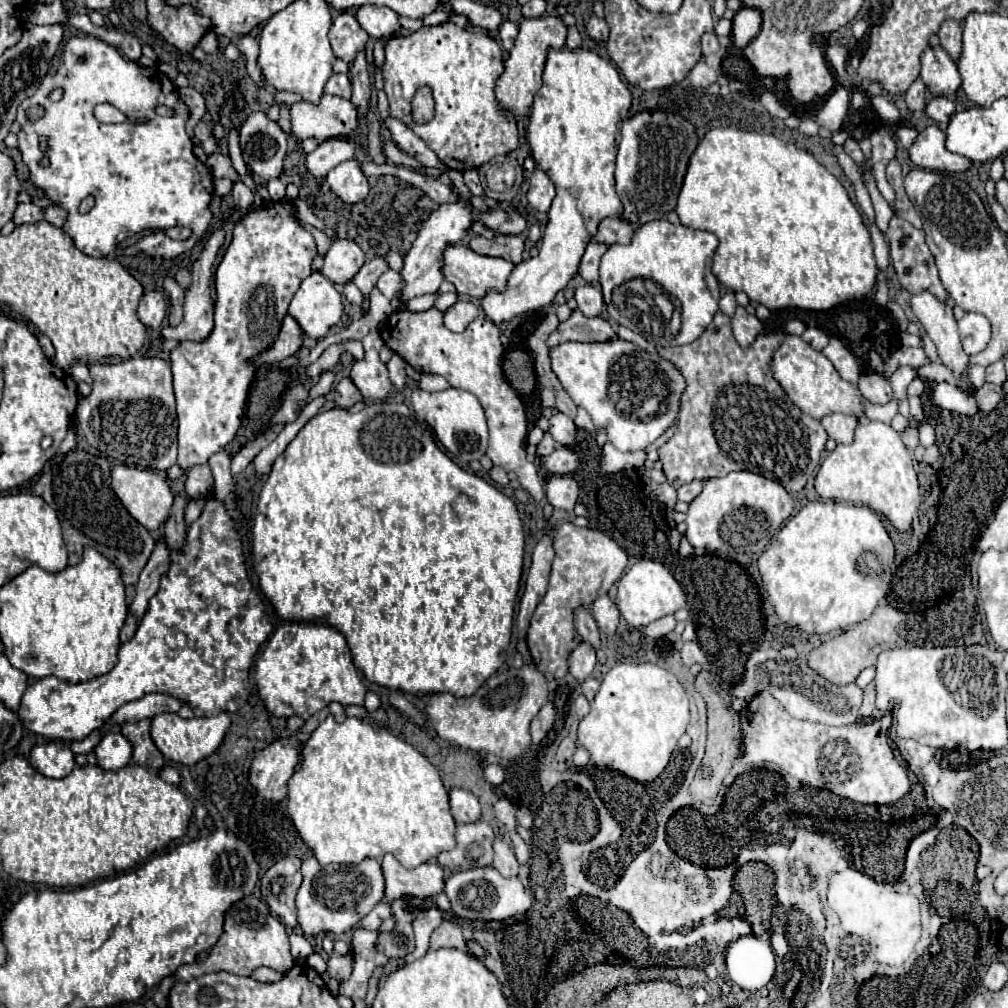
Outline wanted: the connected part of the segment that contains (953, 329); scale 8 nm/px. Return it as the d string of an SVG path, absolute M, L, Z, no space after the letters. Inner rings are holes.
M930 292L914 294L914 296L910 298L910 304L912 304L912 310L914 310L916 318L918 318L920 324L924 326L926 334L928 334L930 340L934 342L942 364L944 364L946 368L950 368L954 376L964 376L964 382L966 382L966 386L968 386L970 390L978 390L978 388L984 384L984 366L978 366L978 364L972 366L970 360L968 360L968 354L964 354L962 344L960 344L960 334L958 334L956 318L954 318L954 314L952 314L952 306L940 302L936 296L930 296Z

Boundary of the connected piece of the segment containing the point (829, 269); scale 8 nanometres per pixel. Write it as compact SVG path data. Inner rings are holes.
M734 126L712 128L690 160L676 214L684 226L712 232L720 240L712 266L718 282L734 292L746 292L750 300L770 310L830 310L842 302L866 298L876 284L878 268L870 230L846 188L812 154L784 144L772 134L746 132Z

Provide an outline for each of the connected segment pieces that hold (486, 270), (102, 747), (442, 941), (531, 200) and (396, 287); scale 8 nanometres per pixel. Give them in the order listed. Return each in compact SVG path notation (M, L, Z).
M454 244L446 248L444 252L444 278L456 286L456 292L460 296L468 296L472 300L484 298L488 292L504 292L506 290L506 280L510 272L514 270L514 264L504 258L494 258L494 256L482 256L470 250L468 246Z
M108 732L94 748L98 766L104 770L120 770L132 758L132 746L120 732Z
M444 920L430 936L430 948L438 950L438 948L458 948L458 950L466 950L466 940L462 936L462 928L454 922Z
M540 168L530 178L530 188L528 188L526 198L528 198L528 204L538 212L548 212L554 200L554 184L546 176L546 172L542 172Z
M394 270L384 272L384 274L378 278L378 288L380 288L380 292L390 300L392 310L394 310L394 308L398 310L398 308L406 306L406 302L400 300L400 292L402 292L402 288L404 288L404 280L402 280L402 276L400 276L398 272L394 272Z

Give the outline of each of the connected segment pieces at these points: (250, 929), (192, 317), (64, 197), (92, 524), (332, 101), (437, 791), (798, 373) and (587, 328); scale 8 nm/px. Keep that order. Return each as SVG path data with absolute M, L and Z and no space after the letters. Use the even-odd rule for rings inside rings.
M244 896L240 902L234 902L226 910L224 932L218 938L218 942L212 946L210 956L204 962L210 964L210 972L226 970L226 972L232 972L238 976L250 976L258 966L268 966L278 972L286 972L294 966L284 924L272 916L266 902L262 902L254 896Z
M218 228L214 230L200 252L200 258L192 266L192 286L186 292L186 302L184 302L184 318L178 326L164 326L160 330L162 338L172 338L172 340L204 340L210 334L210 328L214 328L214 314L212 314L212 298L210 298L210 276L212 276L212 264L216 260L216 254L220 246L224 244L224 230Z
M76 36L64 44L60 70L50 78L46 76L40 90L30 100L24 100L22 106L18 108L18 122L22 124L22 130L18 134L20 138L18 148L22 152L24 164L30 168L30 182L42 188L46 196L56 200L64 210L68 210L68 220L62 226L62 230L68 236L72 236L78 250L90 256L106 256L106 258L132 256L138 252L144 252L148 256L176 258L184 250L190 250L212 222L212 212L208 204L214 192L214 178L210 176L206 164L202 164L192 154L192 142L186 134L186 120L188 120L188 106L180 100L174 84L166 76L160 74L160 82L154 82L144 74L142 66L122 56L118 48L94 36ZM54 88L64 90L62 100L58 102L52 102L48 98ZM102 102L108 102L116 106L120 112L124 112L128 122L122 124L98 122L94 118L94 106ZM36 104L44 106L46 114L40 120L32 122L26 116L26 110ZM158 104L164 104L170 110L174 110L174 116L158 116L154 112ZM138 118L144 118L144 122L136 124ZM40 136L50 138L48 142L50 148L46 152L40 150ZM86 196L94 196L96 206L90 212L80 214L78 206ZM172 226L186 226L192 230L192 236L186 242L172 240L164 232L138 236L146 228L172 228Z
M80 450L68 452L58 466L42 472L34 484L34 494L42 496L58 512L70 554L70 566L82 560L84 546L92 546L108 560L118 564L118 568L122 568L122 580L126 584L138 580L138 574L146 566L156 542L152 534L128 514L128 510L112 492L110 464L106 456L94 456Z
M324 94L320 104L298 102L290 106L292 134L298 140L316 138L326 142L330 138L356 138L360 132L358 110L350 100Z
M328 714L304 742L300 770L288 780L288 816L320 864L360 864L364 858L382 858L390 852L404 868L416 868L456 844L456 822L450 814L448 790L436 768L398 736L350 716L344 722L336 722Z
M790 334L786 336L786 340L772 358L772 372L774 378L780 382L780 386L786 390L788 398L812 418L822 420L824 416L836 412L846 416L856 416L858 420L864 418L864 400L856 384L842 380L834 370L834 366L830 364L830 360L822 352L810 348L810 344L806 344L800 336L790 336Z
M576 308L572 316L566 322L560 322L560 326L550 334L548 346L562 342L606 342L614 338L618 338L618 334L608 320L600 316L588 318Z

